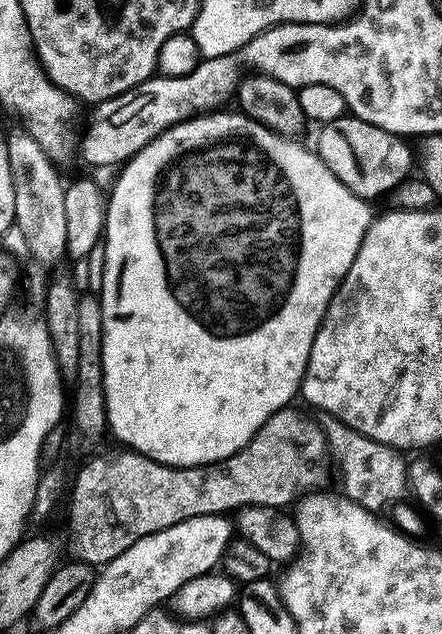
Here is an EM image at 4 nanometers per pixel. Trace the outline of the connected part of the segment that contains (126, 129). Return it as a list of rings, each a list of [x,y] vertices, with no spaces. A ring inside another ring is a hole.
[[[240,54],[223,57],[202,58],[200,63],[186,75],[158,74],[152,79],[135,85],[130,91],[124,91],[113,99],[105,99],[92,108],[93,120],[81,139],[81,159],[93,167],[113,167],[124,165],[133,156],[147,146],[155,137],[159,137],[176,123],[191,119],[226,106],[228,99],[237,94],[240,82]]]

